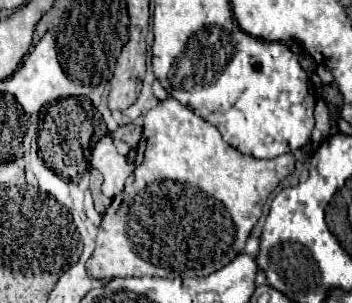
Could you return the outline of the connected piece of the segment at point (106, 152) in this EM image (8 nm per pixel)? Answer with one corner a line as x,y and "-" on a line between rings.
104,135
92,149
92,159
90,165
100,169
100,173
104,175
104,183
102,183
102,193
106,197
114,197
124,189
124,181
126,177
134,171
134,167
126,161
126,157
122,157
116,151
114,139
110,135

